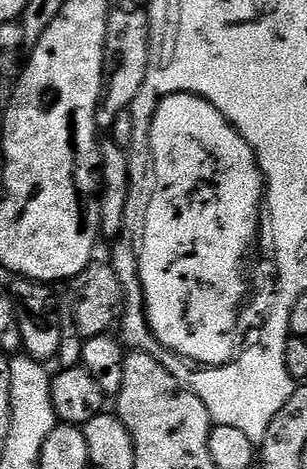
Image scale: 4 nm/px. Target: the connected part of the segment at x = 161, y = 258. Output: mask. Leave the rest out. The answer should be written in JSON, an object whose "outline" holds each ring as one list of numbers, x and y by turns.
{"outline":[[173,94,162,99,152,120,150,147,154,161,152,173,154,183,158,186,158,194,155,194,154,203,150,207,147,230,141,238,142,247,138,249,142,295,146,301,146,319,149,320,154,335,162,338,166,345,174,346,175,349,182,350,182,353,190,354,193,358,201,358,205,362,223,362,226,358,231,359,236,355,234,333,238,330,238,309,248,298,242,293,242,262,251,257,253,250,250,249,253,248,254,241,258,238,258,228,260,228,259,218,255,215,259,191,258,171,250,156,251,149,239,141,237,134,234,134,232,124,225,118,223,111,217,110,207,98,201,98,199,94]]}

